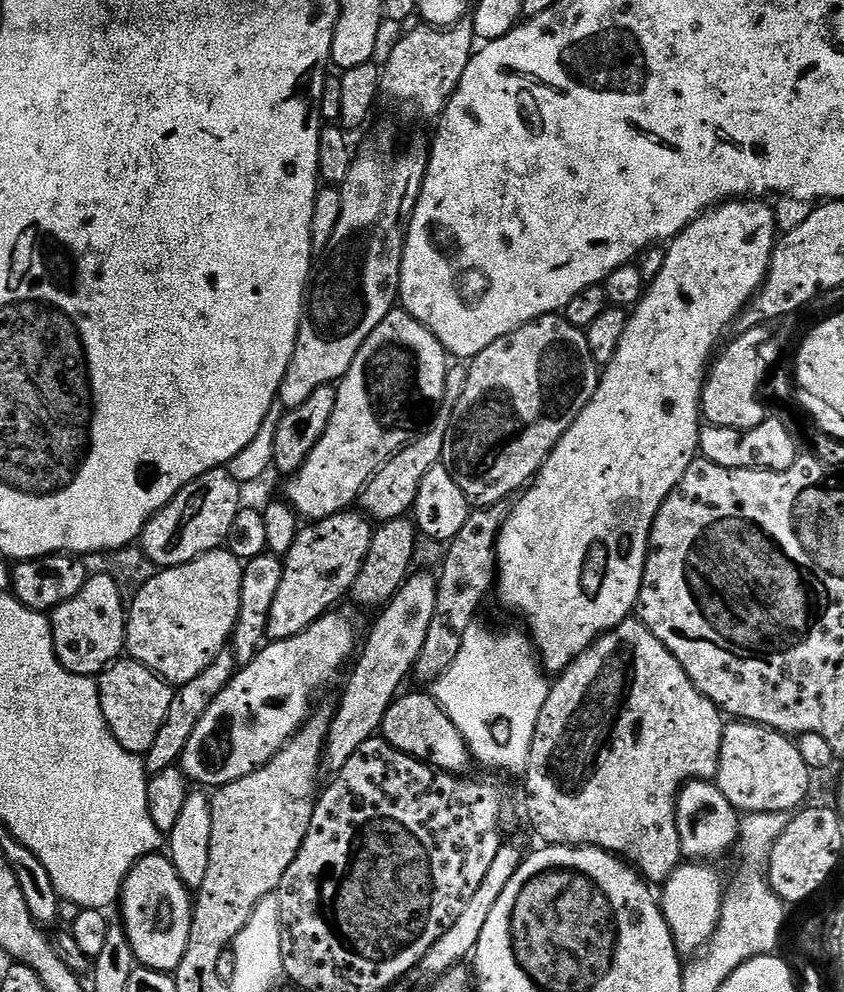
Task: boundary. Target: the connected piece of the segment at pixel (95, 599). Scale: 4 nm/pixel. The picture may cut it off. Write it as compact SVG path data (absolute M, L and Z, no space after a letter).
M107 574L89 575L86 586L82 586L82 590L78 590L78 594L74 594L74 598L70 598L66 602L62 602L62 606L52 609L50 619L58 662L63 668L70 670L70 674L99 677L104 669L109 668L111 664L116 663L125 655L126 601L122 598L122 594L118 594L118 586L114 586L114 578L110 578Z

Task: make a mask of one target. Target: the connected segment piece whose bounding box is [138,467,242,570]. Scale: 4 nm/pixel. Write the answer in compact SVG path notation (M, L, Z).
M227 467L215 468L190 482L171 502L152 516L138 541L139 547L157 569L182 566L207 552L213 552L227 541L230 525L240 513L242 485L234 482Z

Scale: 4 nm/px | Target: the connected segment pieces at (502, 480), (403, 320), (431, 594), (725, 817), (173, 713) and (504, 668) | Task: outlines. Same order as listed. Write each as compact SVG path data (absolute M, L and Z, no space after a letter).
M563 315L543 316L498 338L498 342L490 342L482 354L472 357L466 390L462 390L458 406L452 408L446 442L442 446L442 463L473 505L491 508L493 504L507 501L507 496L515 497L539 472L562 434L574 426L574 418L578 418L590 398L594 398L602 368L594 362L584 334L585 329L574 327Z
M393 307L386 318L378 322L374 334L366 338L350 370L339 380L334 414L330 414L330 426L326 426L326 434L322 434L318 446L310 450L304 465L287 477L287 503L308 522L325 520L351 509L359 501L361 492L376 471L409 444L409 437L400 436L400 431L403 428L423 429L440 409L446 394L446 374L449 367L450 357L442 342L438 342L438 338L434 338L434 334L430 334L430 330L426 330L426 326L422 326L422 322L405 312L403 307Z
M413 571L392 601L385 604L377 615L381 616L369 630L368 641L365 644L363 641L362 651L351 665L352 673L351 668L347 673L348 681L344 684L340 705L336 712L331 713L332 725L328 731L328 742L324 745L323 758L329 773L340 772L342 766L354 758L354 750L381 731L386 710L390 710L393 700L401 695L405 687L404 679L413 675L418 654L422 654L422 645L426 642L426 630L430 630L430 618L434 618L436 582L437 577L431 571Z
M690 780L676 795L676 825L681 853L692 862L708 862L737 847L740 817L736 807L726 802L726 794L712 780Z
M225 650L222 654L218 654L218 658L214 658L214 662L210 662L210 666L206 666L206 670L202 670L202 674L198 674L198 678L179 685L173 691L166 722L162 722L162 730L158 730L158 738L154 738L154 746L150 746L150 750L142 756L144 767L149 773L161 772L179 765L182 754L186 750L186 742L190 742L198 722L202 719L202 714L210 710L210 702L214 702L214 698L218 698L218 694L226 690L226 686L234 679L237 671L238 665L234 654L230 650Z
M474 622L466 630L458 658L431 685L430 692L450 722L458 726L475 759L477 756L488 768L522 774L528 768L538 714L546 706L550 680L523 631L491 632L480 623Z

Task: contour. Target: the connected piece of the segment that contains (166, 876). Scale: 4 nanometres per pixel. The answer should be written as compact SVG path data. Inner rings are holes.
M167 855L143 856L132 867L120 889L119 908L119 919L124 922L137 961L156 972L175 973L182 962L182 954L186 954L186 942L190 942L194 896L182 878L178 878L178 870L174 870Z

